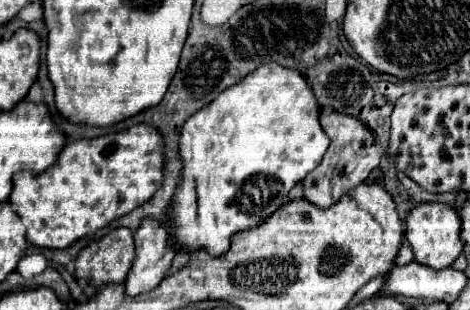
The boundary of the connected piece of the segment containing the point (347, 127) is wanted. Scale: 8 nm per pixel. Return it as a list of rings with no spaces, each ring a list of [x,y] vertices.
[[[323,112],[319,118],[323,132],[329,136],[329,148],[321,160],[321,164],[309,172],[303,180],[303,198],[319,208],[329,208],[335,204],[337,198],[345,196],[345,192],[353,190],[357,184],[363,184],[373,168],[379,166],[381,160],[381,144],[373,132],[361,124],[357,118],[339,114],[339,112]]]

